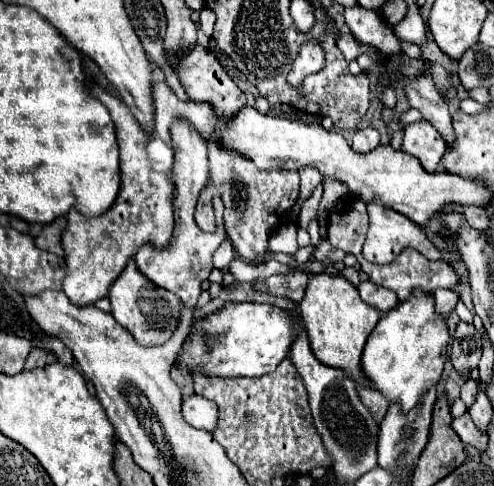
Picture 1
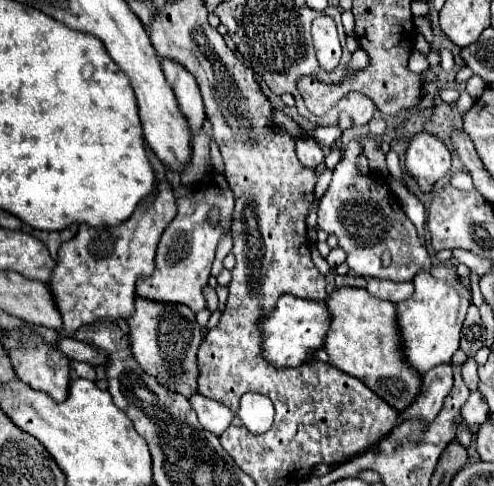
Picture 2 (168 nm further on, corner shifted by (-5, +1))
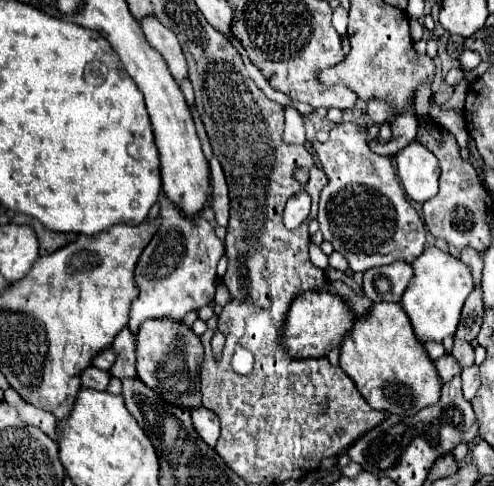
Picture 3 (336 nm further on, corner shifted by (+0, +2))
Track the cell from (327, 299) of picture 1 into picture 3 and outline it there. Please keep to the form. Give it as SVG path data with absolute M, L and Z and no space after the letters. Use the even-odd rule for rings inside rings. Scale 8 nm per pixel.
M374 304L366 318L356 318L352 332L342 342L340 368L352 378L360 396L374 408L398 416L418 414L440 400L442 380L438 370L416 338L400 304Z

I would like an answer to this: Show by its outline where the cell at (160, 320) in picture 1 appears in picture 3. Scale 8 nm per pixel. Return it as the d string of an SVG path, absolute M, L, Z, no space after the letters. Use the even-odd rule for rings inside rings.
M148 320L140 326L136 340L138 356L138 378L150 386L166 404L196 410L202 406L200 400L200 364L204 358L204 348L200 338L182 322Z

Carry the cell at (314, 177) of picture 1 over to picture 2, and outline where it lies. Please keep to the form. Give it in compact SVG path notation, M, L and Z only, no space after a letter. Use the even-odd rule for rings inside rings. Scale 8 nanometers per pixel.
M305 139L297 141L297 157L307 169L317 169L317 165L321 165L325 159L323 149L317 143L305 141Z

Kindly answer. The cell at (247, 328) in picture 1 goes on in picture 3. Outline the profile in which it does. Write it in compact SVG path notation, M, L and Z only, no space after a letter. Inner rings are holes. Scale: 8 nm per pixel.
M304 292L290 306L282 330L282 342L292 358L322 358L332 348L340 348L340 342L352 330L354 320L356 316L342 296L330 292Z

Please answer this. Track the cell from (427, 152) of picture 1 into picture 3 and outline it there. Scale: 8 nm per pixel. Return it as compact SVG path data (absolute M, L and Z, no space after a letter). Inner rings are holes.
M410 142L396 154L398 176L410 200L424 204L438 190L440 166L436 156L422 144Z

